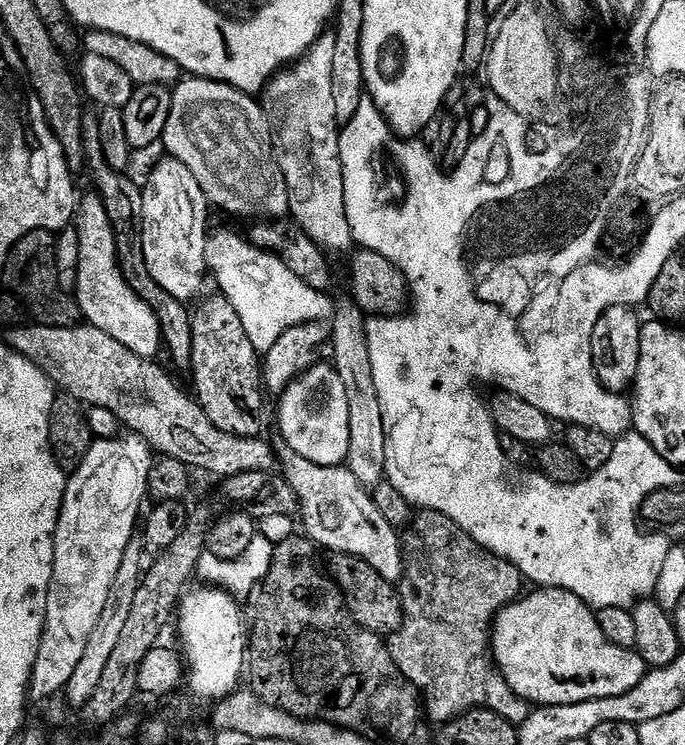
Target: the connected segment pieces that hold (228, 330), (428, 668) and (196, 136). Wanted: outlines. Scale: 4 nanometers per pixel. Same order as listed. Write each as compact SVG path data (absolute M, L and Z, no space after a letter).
M221 294L208 296L197 306L196 313L191 313L190 323L190 373L192 384L196 387L195 401L218 430L228 435L259 437L260 411L264 408L265 396L262 391L261 365L234 306Z
M421 511L416 515L420 516L413 518L412 525L408 528L408 537L405 538L404 536L402 540L404 574L400 582L400 585L404 588L404 600L408 600L408 612L412 612L412 616L408 616L408 628L404 628L404 632L392 633L386 644L387 655L390 657L390 660L396 663L397 669L395 669L395 671L422 697L423 707L425 709L428 707L428 716L432 720L437 720L437 725L443 726L463 716L465 712L487 710L490 712L497 712L502 718L506 718L510 723L519 726L527 719L530 713L530 705L528 701L522 699L521 696L515 696L510 690L510 686L504 681L503 676L500 675L500 669L496 667L490 651L490 633L496 615L521 595L520 584L522 585L522 577L520 571L518 571L509 560L501 560L500 557L493 556L490 552L485 552L484 549L474 541L469 540L456 525L439 513Z
M184 78L179 81L171 89L172 105L169 110L169 120L166 122L164 135L162 139L163 146L168 147L167 155L181 162L190 168L190 173L197 178L198 184L205 192L209 205L221 208L224 212L233 212L236 216L260 216L256 218L282 218L285 217L288 211L288 191L284 186L284 181L280 179L280 174L276 166L273 153L270 151L270 144L267 139L260 137L260 132L256 129L254 121L248 117L248 112L244 108L248 108L252 104L253 97L243 92L238 92L231 88L228 84L220 84L217 80L202 80L199 78Z

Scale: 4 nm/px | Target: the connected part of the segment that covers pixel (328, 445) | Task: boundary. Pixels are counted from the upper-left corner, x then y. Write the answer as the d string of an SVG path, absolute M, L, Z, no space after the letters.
M312 374L301 375L278 396L280 401L280 436L293 456L306 458L318 466L341 467L350 445L350 423L345 395L335 382L323 384Z

